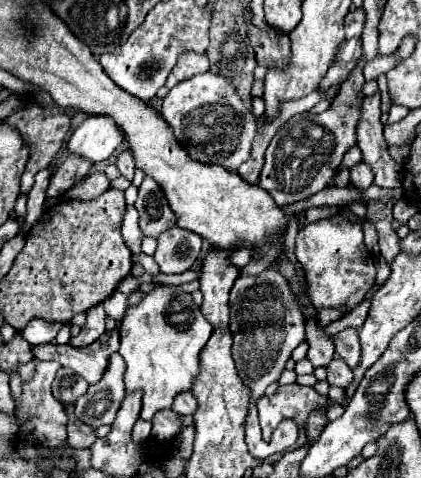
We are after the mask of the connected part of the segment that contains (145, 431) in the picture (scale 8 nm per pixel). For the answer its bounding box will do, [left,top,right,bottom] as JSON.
[132,419,150,443]

